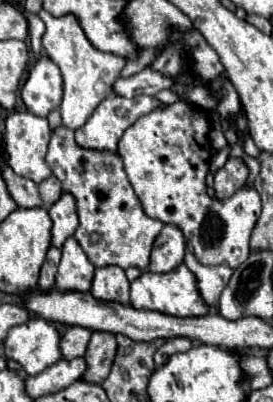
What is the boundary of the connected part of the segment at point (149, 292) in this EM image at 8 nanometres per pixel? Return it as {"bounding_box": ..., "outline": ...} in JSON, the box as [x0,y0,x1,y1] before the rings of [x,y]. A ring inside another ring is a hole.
{"bounding_box":[131,265,209,317],"outline":[[[179,265],[177,269],[159,275],[149,271],[141,273],[141,277],[131,283],[131,305],[135,305],[135,309],[151,309],[175,317],[197,317],[209,313],[209,307],[203,303],[197,291],[195,275],[185,265]]]}

